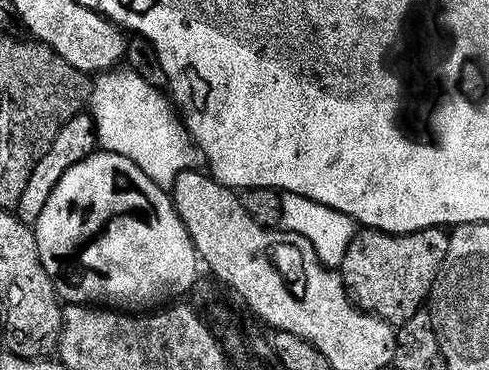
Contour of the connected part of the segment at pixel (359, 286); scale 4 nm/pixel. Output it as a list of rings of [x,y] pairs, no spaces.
[[[436,227],[411,235],[397,236],[369,229],[355,235],[340,268],[351,303],[358,310],[377,315],[386,323],[403,324],[423,310],[429,300],[440,265],[444,265],[449,240],[449,234]]]

